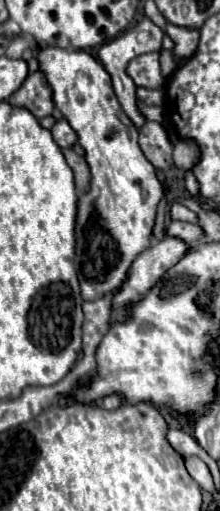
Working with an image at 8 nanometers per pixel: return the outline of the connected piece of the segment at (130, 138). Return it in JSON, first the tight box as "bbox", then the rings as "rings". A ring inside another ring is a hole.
{"bbox":[35,48,163,300],"rings":[[[39,48],[35,56],[53,90],[57,110],[77,132],[79,144],[87,152],[85,160],[91,168],[91,188],[79,196],[75,266],[83,300],[97,300],[117,288],[137,254],[151,246],[151,232],[163,188],[153,164],[139,148],[137,126],[133,126],[117,102],[107,70],[87,52]]]}

